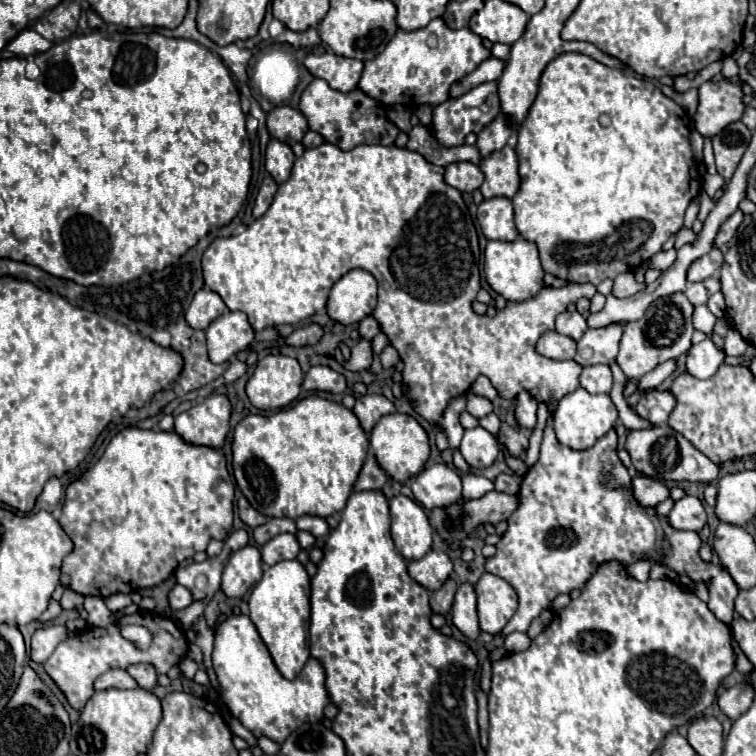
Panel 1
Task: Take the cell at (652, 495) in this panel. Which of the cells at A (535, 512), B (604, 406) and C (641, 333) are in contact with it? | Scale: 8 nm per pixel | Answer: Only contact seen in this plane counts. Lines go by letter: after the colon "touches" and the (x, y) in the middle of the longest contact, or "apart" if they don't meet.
A: touches (635, 496)
B: apart
C: apart

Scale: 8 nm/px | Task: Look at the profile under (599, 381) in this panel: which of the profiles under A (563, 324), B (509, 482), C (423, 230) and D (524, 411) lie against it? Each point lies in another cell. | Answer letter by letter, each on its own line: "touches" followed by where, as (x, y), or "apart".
A: apart
B: apart
C: touches (579, 377)
D: apart

